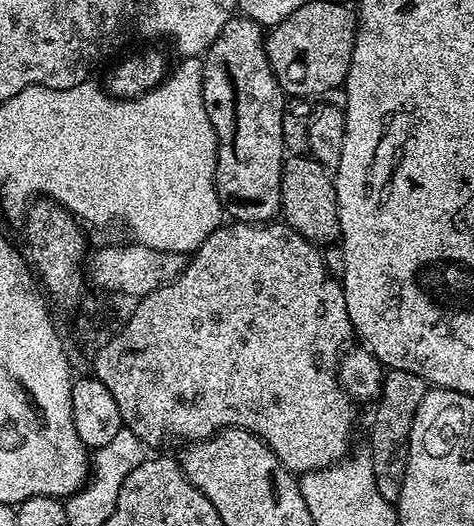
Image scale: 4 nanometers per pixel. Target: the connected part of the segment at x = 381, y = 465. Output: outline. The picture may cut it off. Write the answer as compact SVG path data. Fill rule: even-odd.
M391 369L384 374L381 396L375 401L377 410L373 413L373 426L369 429L367 452L373 464L375 487L379 495L394 503L399 499L399 491L403 491L411 423L415 419L415 411L419 411L419 403L423 403L426 388L427 383L419 375L411 371Z

